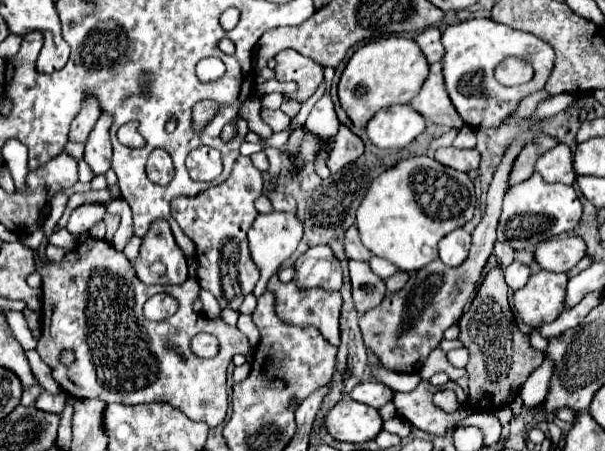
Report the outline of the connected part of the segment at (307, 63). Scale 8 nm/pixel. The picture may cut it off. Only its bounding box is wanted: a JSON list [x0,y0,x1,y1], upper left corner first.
[274,49,324,103]

